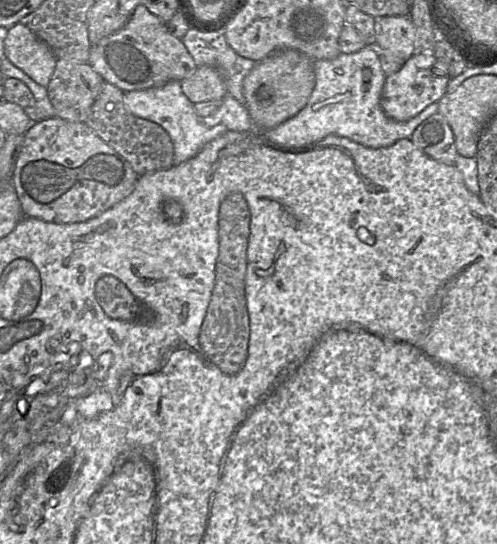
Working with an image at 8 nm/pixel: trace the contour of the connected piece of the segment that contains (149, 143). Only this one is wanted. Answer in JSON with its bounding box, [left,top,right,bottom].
[85,81,174,176]

